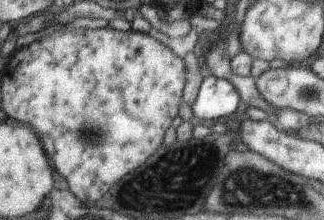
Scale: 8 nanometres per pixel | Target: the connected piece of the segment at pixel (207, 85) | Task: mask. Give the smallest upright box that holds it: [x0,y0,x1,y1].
[191,74,241,121]

